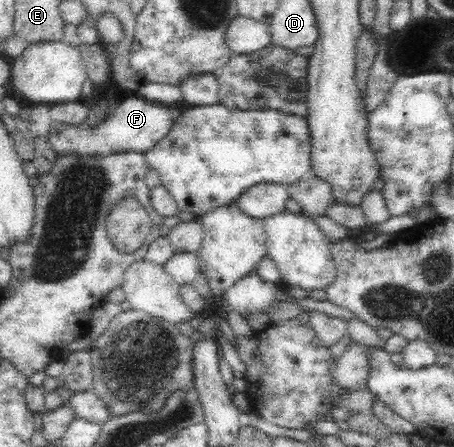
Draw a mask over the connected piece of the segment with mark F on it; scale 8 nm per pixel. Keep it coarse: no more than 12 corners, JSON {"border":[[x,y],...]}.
{"border":[[128,97],[93,126],[57,121],[56,155],[145,152],[181,110]]}

